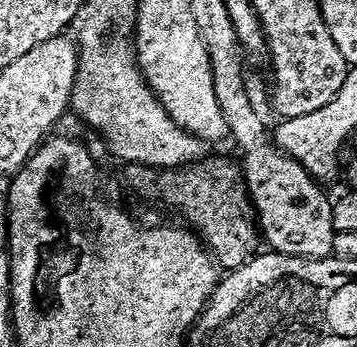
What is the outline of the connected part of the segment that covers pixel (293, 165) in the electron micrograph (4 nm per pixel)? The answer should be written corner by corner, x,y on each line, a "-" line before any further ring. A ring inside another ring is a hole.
213,55
209,58
215,97
225,118
228,134
231,139
233,135
234,141
245,154
243,178
260,234
264,242
266,239
268,246
280,255
305,255
309,259
332,256
335,232
330,196
321,192
322,184
305,171
299,161
292,159
287,152
271,142
270,132
265,132
265,123
257,116
257,111
245,92
242,67
241,55
236,59
233,59
233,55

